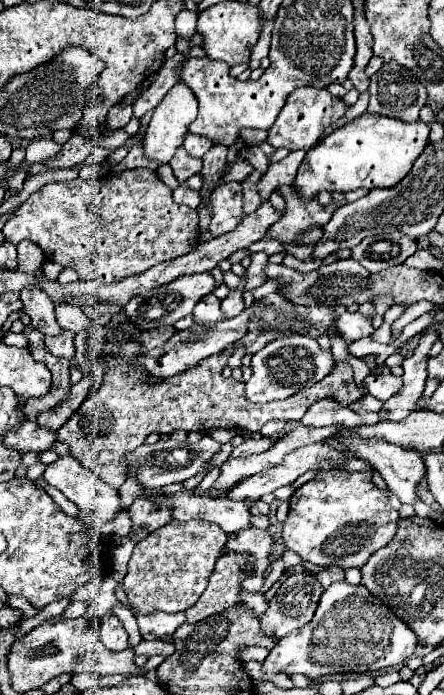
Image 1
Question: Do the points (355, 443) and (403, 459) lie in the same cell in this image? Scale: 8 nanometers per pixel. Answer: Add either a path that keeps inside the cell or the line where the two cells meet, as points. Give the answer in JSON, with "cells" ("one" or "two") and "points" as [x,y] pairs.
{"cells":"one","points":[[379,448]]}

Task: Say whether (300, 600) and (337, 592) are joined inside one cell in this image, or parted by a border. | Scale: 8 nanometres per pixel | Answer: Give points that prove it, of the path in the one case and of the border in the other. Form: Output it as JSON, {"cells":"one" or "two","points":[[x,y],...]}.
{"cells":"two","points":[[276,641],[299,631],[313,619],[324,589]]}

